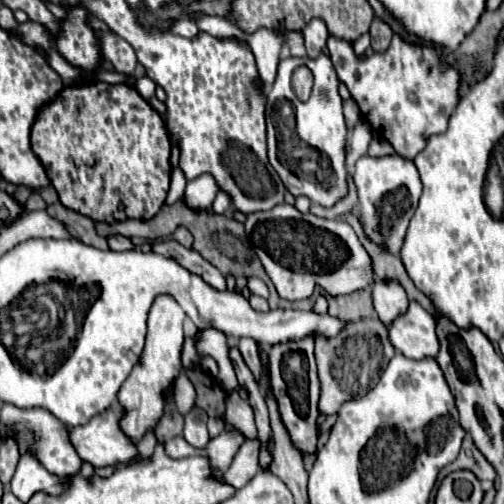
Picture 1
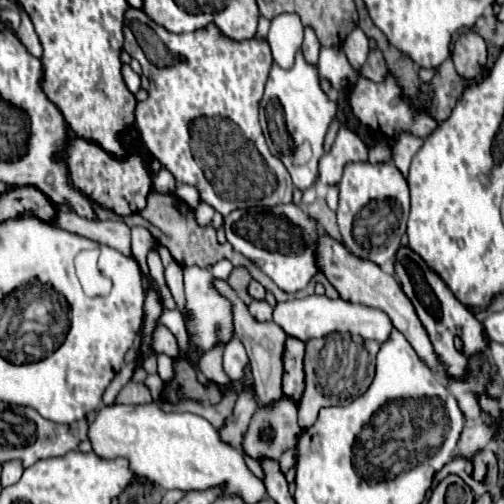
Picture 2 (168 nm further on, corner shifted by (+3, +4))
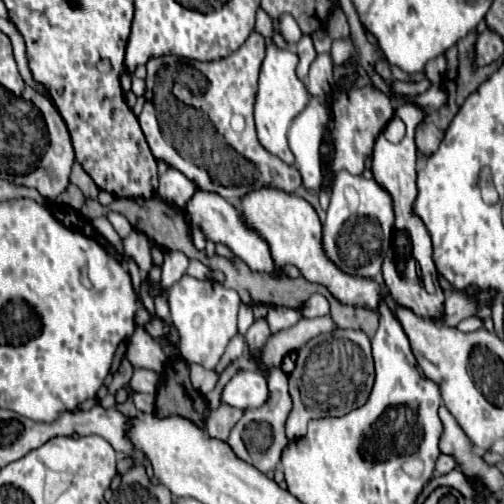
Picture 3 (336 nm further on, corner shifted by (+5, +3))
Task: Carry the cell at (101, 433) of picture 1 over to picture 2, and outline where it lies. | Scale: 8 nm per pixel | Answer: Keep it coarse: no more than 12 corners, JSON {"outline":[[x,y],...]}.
{"outline":[[104,405],[98,457],[162,489],[266,497],[242,453],[194,413]]}

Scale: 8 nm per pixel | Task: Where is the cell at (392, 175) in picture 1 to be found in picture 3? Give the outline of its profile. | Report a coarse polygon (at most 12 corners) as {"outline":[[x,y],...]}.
{"outline":[[338,172],[322,248],[376,278],[390,246],[390,194]]}

